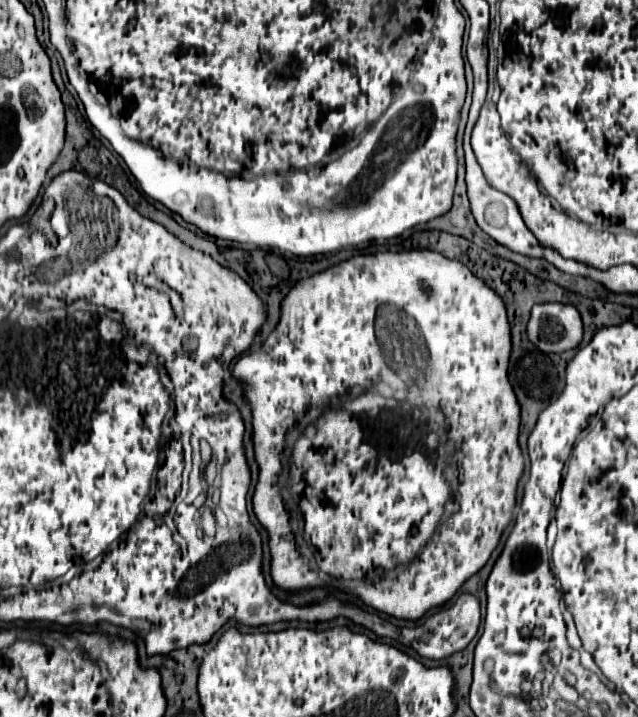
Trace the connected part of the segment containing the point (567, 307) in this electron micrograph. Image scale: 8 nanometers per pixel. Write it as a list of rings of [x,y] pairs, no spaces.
[[[537,304],[527,324],[527,336],[543,352],[575,350],[583,340],[581,314],[571,304]]]

